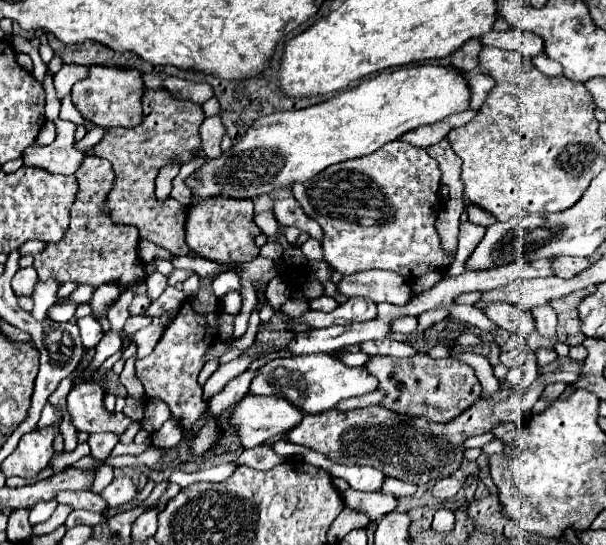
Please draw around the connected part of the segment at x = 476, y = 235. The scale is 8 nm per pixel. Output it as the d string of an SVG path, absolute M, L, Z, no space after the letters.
M471 222L461 224L457 258L455 258L455 264L447 270L447 276L457 276L457 274L463 274L465 272L465 264L467 264L469 256L473 254L473 250L477 248L477 244L481 242L483 234L485 234L485 228L483 226L471 226Z

